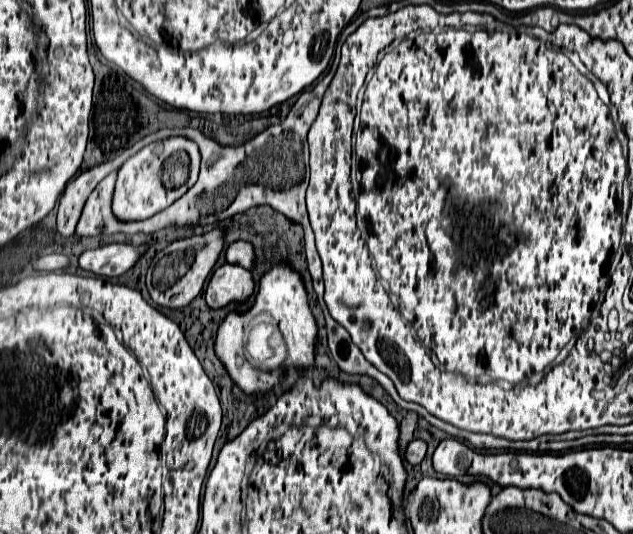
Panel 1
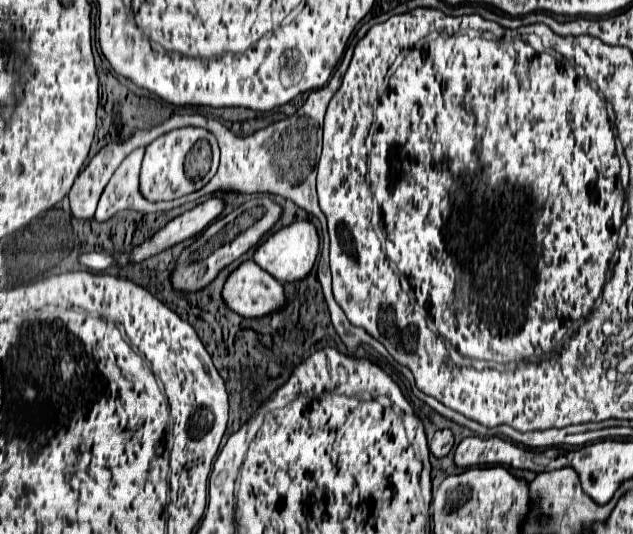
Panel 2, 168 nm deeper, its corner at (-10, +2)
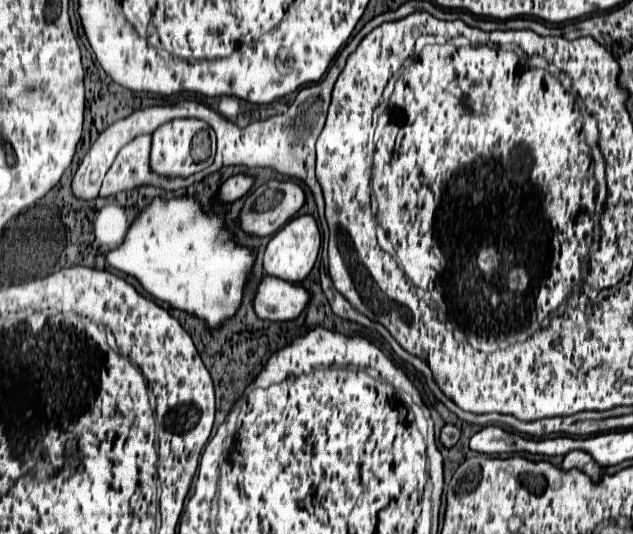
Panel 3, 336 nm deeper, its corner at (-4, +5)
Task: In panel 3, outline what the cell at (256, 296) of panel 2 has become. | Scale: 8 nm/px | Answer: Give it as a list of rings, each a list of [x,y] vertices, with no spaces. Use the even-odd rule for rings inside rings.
[[[267,275],[257,287],[255,313],[269,321],[291,321],[303,313],[309,301],[311,295],[305,287]]]

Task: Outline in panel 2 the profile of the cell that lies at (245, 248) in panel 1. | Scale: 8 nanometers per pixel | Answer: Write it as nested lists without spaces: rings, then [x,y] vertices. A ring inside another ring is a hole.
[[[303,220],[303,222],[293,222],[277,230],[265,242],[261,242],[253,254],[253,262],[259,264],[263,270],[267,270],[275,280],[293,282],[307,276],[307,272],[313,268],[317,252],[319,252],[317,230],[309,220]]]

